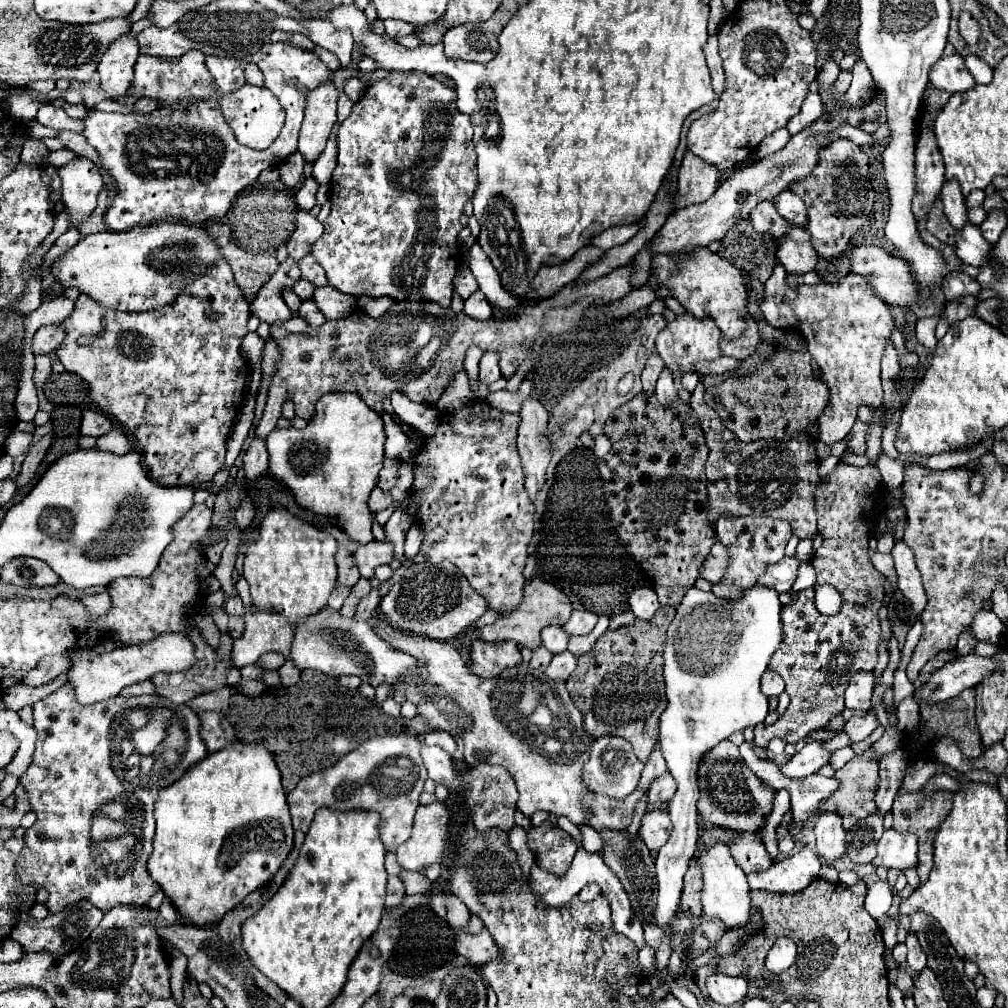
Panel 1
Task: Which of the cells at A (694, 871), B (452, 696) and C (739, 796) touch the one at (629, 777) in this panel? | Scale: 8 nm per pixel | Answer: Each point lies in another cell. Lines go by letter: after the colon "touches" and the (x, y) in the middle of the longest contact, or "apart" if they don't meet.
A: apart
B: touches (584, 764)
C: apart

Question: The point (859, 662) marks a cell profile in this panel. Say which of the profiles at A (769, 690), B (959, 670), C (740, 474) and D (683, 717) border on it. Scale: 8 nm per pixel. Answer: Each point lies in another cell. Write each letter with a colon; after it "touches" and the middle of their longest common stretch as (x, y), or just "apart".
A: touches (779, 676)
B: apart
C: touches (814, 506)
D: touches (781, 637)

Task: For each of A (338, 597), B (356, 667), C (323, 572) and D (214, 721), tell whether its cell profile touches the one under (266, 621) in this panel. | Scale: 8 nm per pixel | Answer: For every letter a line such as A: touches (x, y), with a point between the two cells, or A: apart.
A: apart
B: touches (292, 641)
C: touches (275, 612)
D: apart

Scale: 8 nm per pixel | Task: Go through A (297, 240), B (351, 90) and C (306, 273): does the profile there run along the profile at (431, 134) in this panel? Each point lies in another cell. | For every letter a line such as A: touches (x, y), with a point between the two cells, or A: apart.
A: touches (317, 239)
B: touches (362, 94)
C: touches (320, 265)

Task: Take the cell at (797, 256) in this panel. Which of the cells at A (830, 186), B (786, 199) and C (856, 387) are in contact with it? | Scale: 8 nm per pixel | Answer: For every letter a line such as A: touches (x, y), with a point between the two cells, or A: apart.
A: touches (812, 242)
B: touches (798, 226)
C: touches (783, 266)

